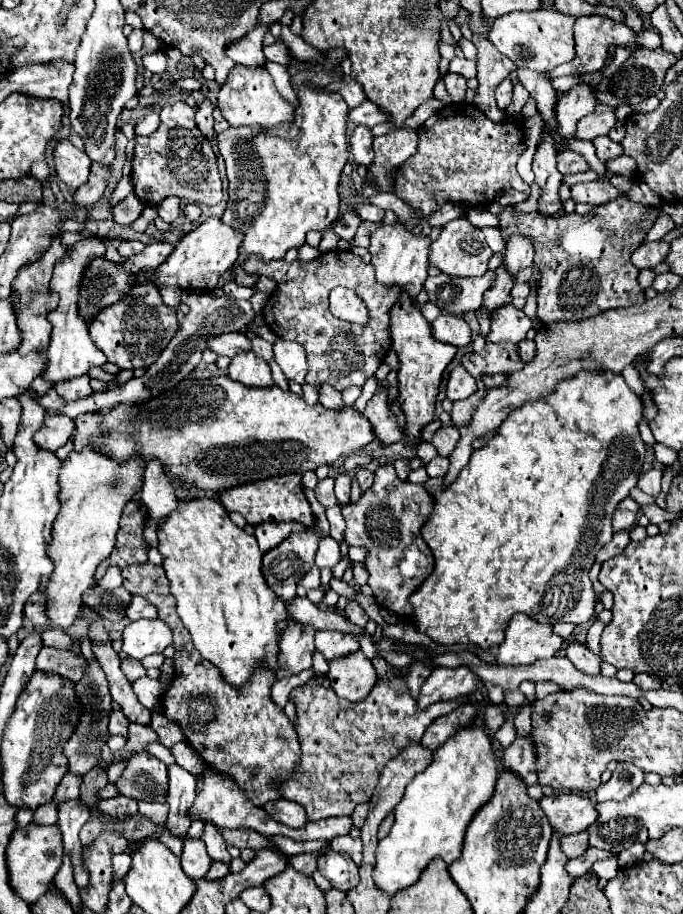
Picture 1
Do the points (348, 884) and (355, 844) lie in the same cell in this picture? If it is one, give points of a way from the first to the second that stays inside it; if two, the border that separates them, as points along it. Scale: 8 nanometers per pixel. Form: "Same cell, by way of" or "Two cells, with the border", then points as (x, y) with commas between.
Two cells, with the border (329, 847), (333, 851), (337, 851), (337, 853), (348, 855), (349, 857), (351, 857), (353, 861), (355, 861), (357, 865), (360, 865)

